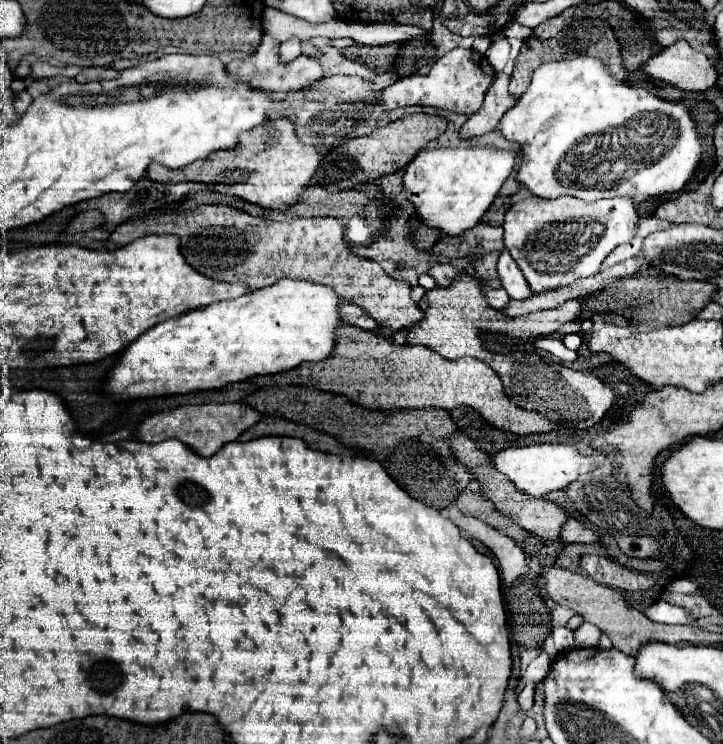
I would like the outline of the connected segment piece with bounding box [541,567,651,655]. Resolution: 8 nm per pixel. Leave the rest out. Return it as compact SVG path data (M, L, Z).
M545 567L541 571L541 577L545 579L545 589L547 589L549 597L555 603L573 609L575 613L583 615L585 621L597 625L603 633L607 633L607 637L611 639L611 643L613 643L615 649L631 655L631 653L635 653L635 649L641 643L645 643L645 641L651 639L651 619L645 617L639 609L631 607L623 599L623 595L621 595L619 589L595 583L587 575L579 575L579 573L567 571L567 569L559 569L559 567Z

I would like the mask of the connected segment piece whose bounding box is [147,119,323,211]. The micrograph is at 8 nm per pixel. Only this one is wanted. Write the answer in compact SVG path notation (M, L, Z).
M277 119L277 121L267 121L261 127L243 133L239 137L239 147L229 151L227 149L215 151L207 159L195 161L183 169L169 169L159 163L151 163L147 169L147 177L151 181L161 181L161 183L201 181L213 185L213 191L217 193L235 195L239 199L257 203L259 207L285 211L287 207L297 203L297 197L313 179L321 159L323 159L321 153L313 145L303 145L299 141L295 133L295 123L291 123L291 119Z

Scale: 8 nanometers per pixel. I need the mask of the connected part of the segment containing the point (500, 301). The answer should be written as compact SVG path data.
M485 287L483 291L485 291L485 295L487 295L487 303L489 303L491 307L495 307L495 309L505 309L505 307L509 305L509 301L511 301L511 297L503 291L503 287L501 287L501 289Z

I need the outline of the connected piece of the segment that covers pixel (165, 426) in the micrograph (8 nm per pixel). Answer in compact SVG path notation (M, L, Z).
M203 403L203 405L185 405L185 407L173 407L159 413L153 413L149 419L145 419L139 427L135 437L145 443L159 443L169 437L181 439L185 445L189 445L199 455L213 455L217 453L225 443L237 441L237 437L257 423L263 417L255 407L249 407L247 403Z

